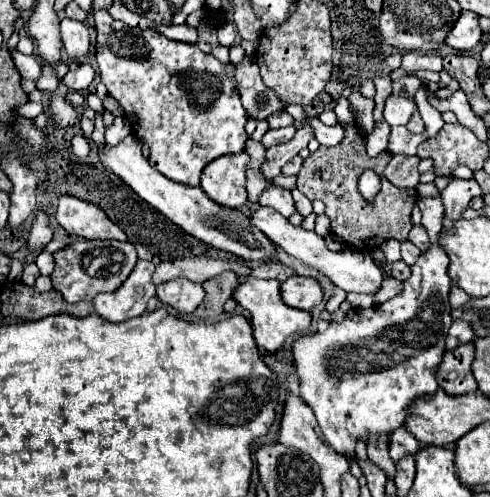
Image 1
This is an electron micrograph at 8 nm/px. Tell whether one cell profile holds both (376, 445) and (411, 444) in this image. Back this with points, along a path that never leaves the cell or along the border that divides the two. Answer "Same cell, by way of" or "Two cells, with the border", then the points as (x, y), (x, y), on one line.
Two cells, with the border (388, 435), (389, 456), (391, 457), (391, 460), (394, 463), (396, 463)

